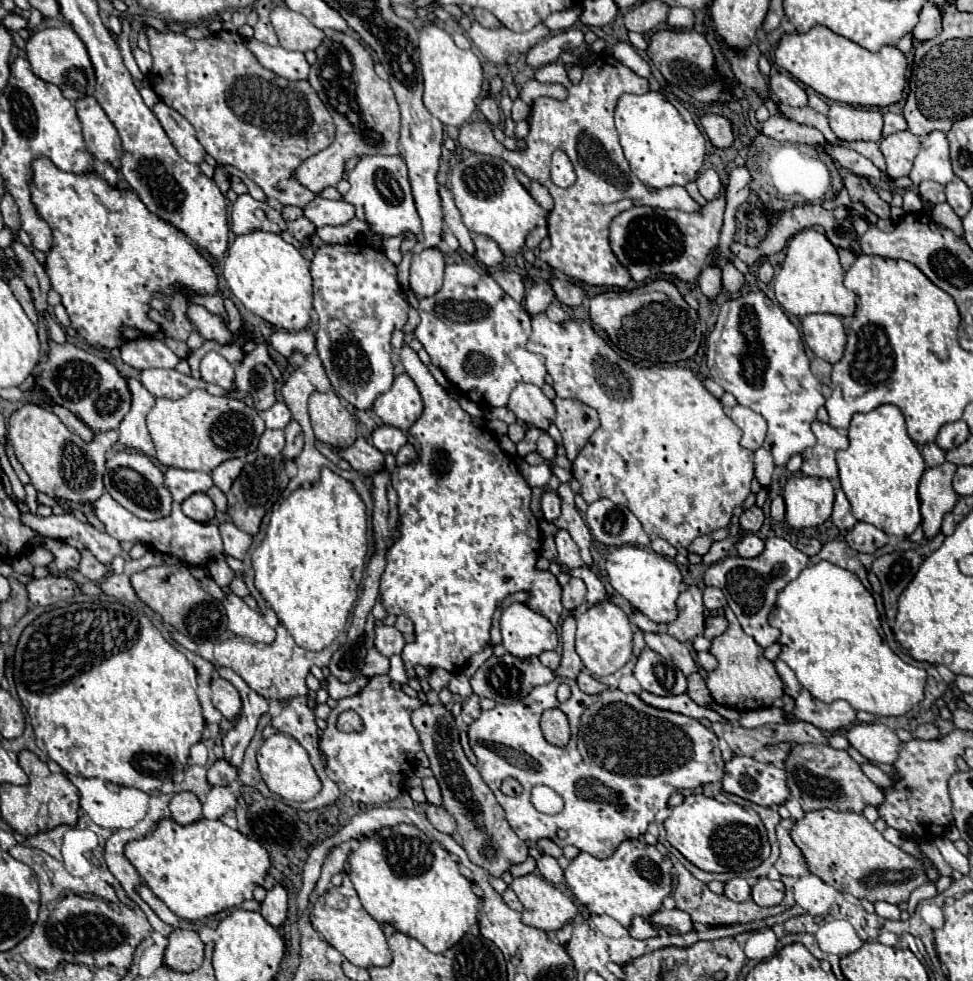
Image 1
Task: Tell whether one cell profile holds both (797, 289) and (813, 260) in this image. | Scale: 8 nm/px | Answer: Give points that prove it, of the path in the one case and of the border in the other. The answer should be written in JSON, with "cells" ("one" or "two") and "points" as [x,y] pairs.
{"cells":"one","points":[[804,274]]}

